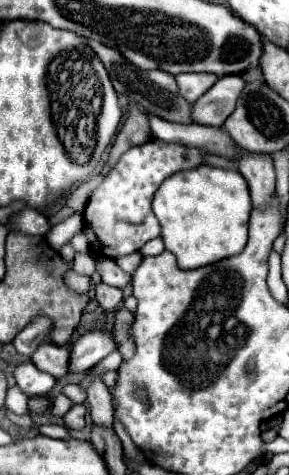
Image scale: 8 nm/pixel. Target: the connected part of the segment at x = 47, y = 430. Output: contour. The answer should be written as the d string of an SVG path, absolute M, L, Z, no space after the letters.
M42 425L38 427L38 431L46 437L54 437L54 439L70 439L70 433L66 427L60 427L60 425Z

